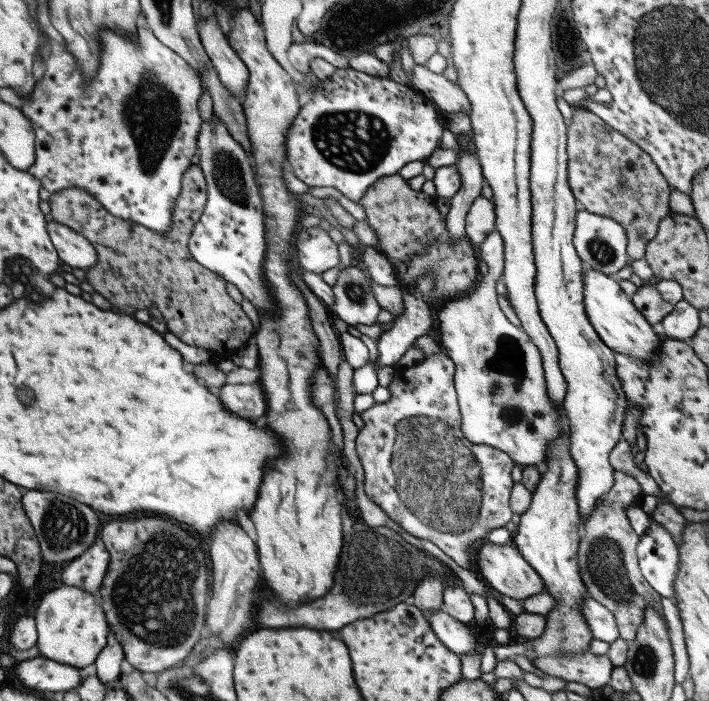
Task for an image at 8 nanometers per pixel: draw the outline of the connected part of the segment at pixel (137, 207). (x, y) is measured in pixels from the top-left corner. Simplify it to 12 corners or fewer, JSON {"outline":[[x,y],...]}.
{"outline":[[101,32],[85,84],[53,40],[23,114],[49,196],[167,236],[193,166],[195,70]]}

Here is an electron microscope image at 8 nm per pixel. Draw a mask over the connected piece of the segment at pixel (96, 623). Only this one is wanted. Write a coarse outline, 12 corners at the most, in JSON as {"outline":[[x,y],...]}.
{"outline":[[47,592],[35,610],[39,654],[83,670],[109,640],[93,594]]}

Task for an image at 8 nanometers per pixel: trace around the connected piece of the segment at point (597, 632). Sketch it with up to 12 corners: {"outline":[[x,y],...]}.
{"outline":[[585,594],[581,616],[591,638],[617,642],[615,616]]}

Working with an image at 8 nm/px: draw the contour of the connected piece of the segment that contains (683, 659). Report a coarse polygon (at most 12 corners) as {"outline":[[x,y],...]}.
{"outline":[[661,598],[675,660],[675,682],[689,674],[683,622],[673,600]]}

